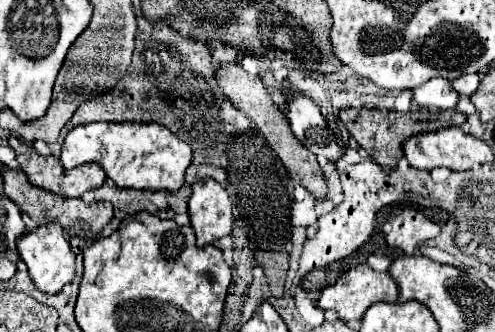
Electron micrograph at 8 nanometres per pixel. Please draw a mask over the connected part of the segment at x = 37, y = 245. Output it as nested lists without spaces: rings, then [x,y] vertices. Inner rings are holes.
[[[50,222],[48,226],[38,226],[36,230],[30,230],[28,234],[24,234],[18,242],[18,252],[28,266],[34,286],[46,294],[58,294],[66,284],[74,280],[74,272],[76,272],[74,254],[58,222]]]

